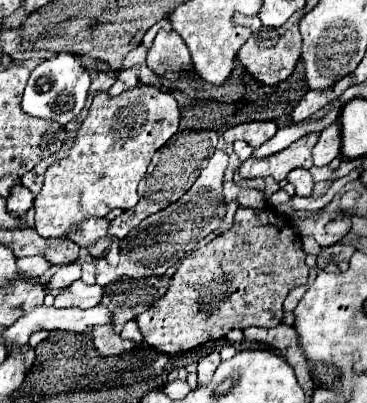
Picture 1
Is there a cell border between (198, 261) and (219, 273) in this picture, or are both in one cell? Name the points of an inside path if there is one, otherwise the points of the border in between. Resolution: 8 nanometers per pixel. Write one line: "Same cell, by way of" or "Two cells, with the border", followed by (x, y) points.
Same cell, by way of (211, 262)

